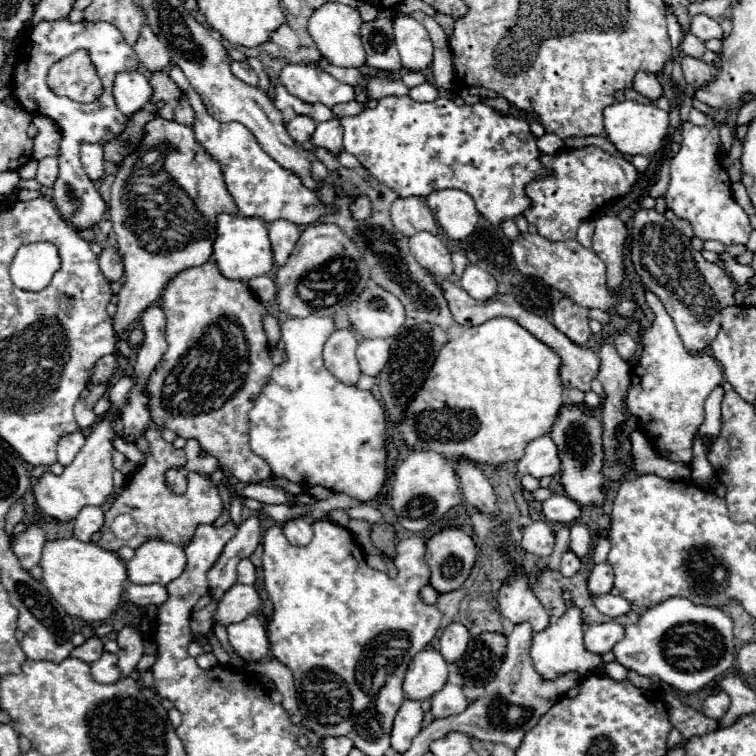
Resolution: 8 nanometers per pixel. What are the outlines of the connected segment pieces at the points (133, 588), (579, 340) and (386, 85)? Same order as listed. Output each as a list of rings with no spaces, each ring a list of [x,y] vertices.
[[[128,584],[126,586],[126,596],[136,606],[146,608],[146,606],[160,606],[160,604],[164,604],[166,598],[168,598],[168,592],[160,584]]]
[[[564,296],[552,312],[552,324],[566,334],[574,344],[582,346],[590,338],[588,328],[588,308],[572,302],[568,296]]]
[[[368,78],[366,82],[366,96],[368,100],[380,100],[384,96],[406,96],[408,88],[400,80],[386,80],[386,78]]]

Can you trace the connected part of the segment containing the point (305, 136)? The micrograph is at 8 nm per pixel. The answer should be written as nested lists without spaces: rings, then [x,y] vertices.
[[[294,116],[292,120],[286,122],[286,130],[288,134],[298,142],[298,144],[304,144],[310,140],[310,136],[314,134],[316,130],[316,122],[310,118],[310,116]]]

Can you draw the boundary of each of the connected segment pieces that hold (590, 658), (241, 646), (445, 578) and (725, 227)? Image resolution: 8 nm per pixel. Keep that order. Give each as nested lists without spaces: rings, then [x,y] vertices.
[[[564,592],[564,600],[568,602],[568,610],[564,616],[552,620],[552,624],[548,628],[544,628],[542,632],[536,632],[532,638],[532,664],[534,670],[544,678],[544,680],[556,680],[558,676],[566,674],[566,672],[578,672],[582,676],[590,676],[590,674],[600,674],[602,672],[602,660],[596,654],[588,654],[588,650],[584,650],[584,624],[582,624],[582,616],[580,610],[570,602],[570,594]]]
[[[254,614],[228,626],[228,642],[246,662],[258,662],[266,658],[270,648],[266,628]]]
[[[446,528],[434,534],[426,546],[430,566],[430,586],[438,594],[458,590],[476,560],[474,540],[460,528]]]
[[[706,114],[704,126],[684,124],[682,126],[682,144],[678,154],[670,160],[670,186],[666,192],[668,208],[678,216],[692,224],[694,234],[700,240],[718,240],[726,246],[730,244],[746,244],[752,232],[750,220],[746,212],[736,204],[732,196],[732,184],[726,168],[718,160],[720,136],[718,122]]]

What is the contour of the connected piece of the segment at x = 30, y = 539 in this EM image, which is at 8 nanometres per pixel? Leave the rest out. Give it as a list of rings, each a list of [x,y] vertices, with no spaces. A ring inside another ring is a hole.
[[[38,522],[30,524],[22,534],[18,534],[18,542],[14,544],[12,552],[16,554],[16,558],[20,560],[20,566],[24,570],[30,570],[32,566],[36,566],[40,562],[44,542],[46,542],[46,536]]]

